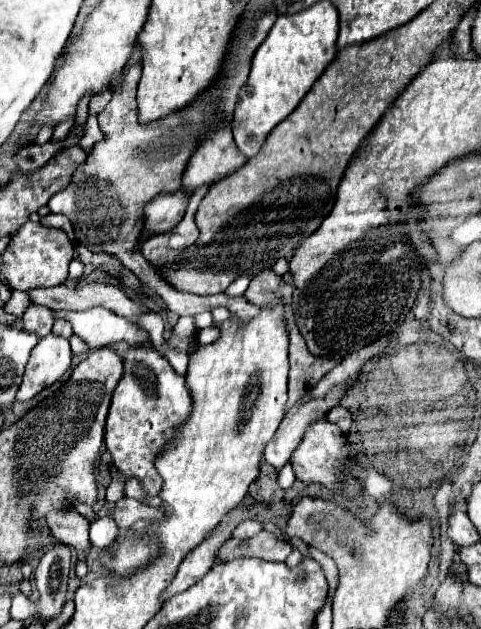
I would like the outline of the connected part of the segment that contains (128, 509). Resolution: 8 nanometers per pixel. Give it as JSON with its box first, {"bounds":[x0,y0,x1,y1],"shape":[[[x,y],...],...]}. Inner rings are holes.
{"bounds":[113,497,164,529],"shape":[[[123,497],[119,503],[113,507],[113,519],[119,525],[119,529],[129,529],[133,521],[139,520],[163,520],[164,512],[160,508],[152,507],[137,501]]]}

